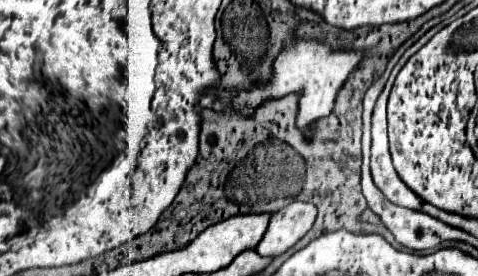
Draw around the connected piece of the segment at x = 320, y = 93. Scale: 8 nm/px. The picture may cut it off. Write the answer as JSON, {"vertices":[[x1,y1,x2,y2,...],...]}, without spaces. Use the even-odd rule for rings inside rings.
{"vertices":[[289,39,285,49,279,53,279,57,275,61,275,75,273,75,271,83,267,83,265,87,255,87,251,91,243,91,233,101,233,107,243,115,251,115,253,109,257,105,261,105,263,101,277,99,277,97,283,97,293,91,301,93,301,89,303,89,305,93,301,93,301,99,299,99,297,123,299,123,299,127,303,127,307,131,309,123,331,113,339,87,345,83,347,75,359,65,361,57,363,55,359,51,331,51,327,45,323,45,319,41]]}

